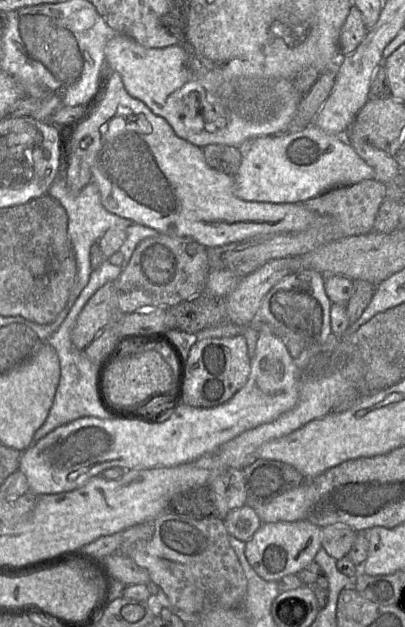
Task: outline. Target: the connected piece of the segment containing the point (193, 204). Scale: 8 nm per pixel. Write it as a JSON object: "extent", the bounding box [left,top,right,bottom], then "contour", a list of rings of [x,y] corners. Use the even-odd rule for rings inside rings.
{"extent":[60,66,334,248],"contour":[[[105,66],[101,73],[103,97],[94,111],[73,127],[60,130],[71,129],[64,145],[66,160],[70,153],[76,153],[88,164],[91,182],[98,186],[101,203],[110,213],[153,228],[159,233],[192,238],[206,248],[220,247],[257,236],[323,228],[334,223],[332,217],[311,211],[303,204],[253,202],[238,198],[234,192],[233,177],[210,167],[202,147],[179,138],[164,118],[129,95],[118,72],[111,71],[105,82],[107,69]]]}

